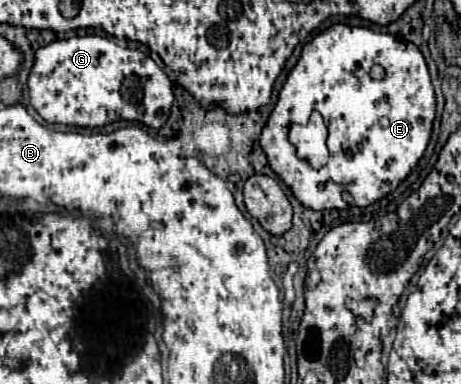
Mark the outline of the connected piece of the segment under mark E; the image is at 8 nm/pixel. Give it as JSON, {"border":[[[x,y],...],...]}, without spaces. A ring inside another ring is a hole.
{"border":[[[332,25],[330,29],[318,33],[310,43],[304,45],[302,55],[294,69],[290,71],[278,103],[262,129],[260,147],[264,149],[272,171],[292,189],[294,197],[312,211],[326,209],[350,209],[350,207],[368,207],[392,193],[418,165],[420,157],[426,151],[432,123],[436,115],[436,97],[434,87],[428,75],[426,61],[420,49],[412,43],[396,41],[388,33],[376,33],[368,27],[350,27],[350,25]],[[374,65],[384,67],[384,79],[374,81],[370,69]],[[312,111],[318,111],[324,117],[328,127],[328,163],[314,171],[298,155],[296,147],[288,141],[290,123],[306,123]]]}

